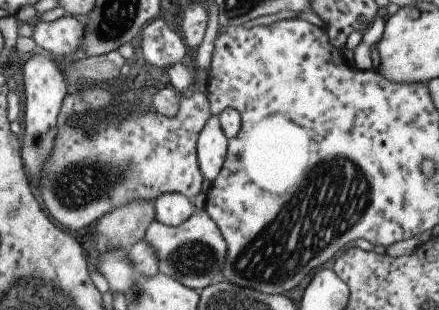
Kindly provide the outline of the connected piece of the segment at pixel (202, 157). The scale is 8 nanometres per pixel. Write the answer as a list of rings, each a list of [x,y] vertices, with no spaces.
[[[216,114],[208,119],[208,123],[204,123],[204,129],[196,141],[196,157],[204,179],[213,182],[218,177],[226,159],[228,139]]]

